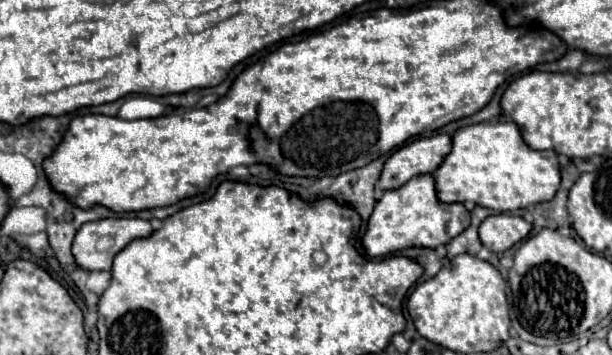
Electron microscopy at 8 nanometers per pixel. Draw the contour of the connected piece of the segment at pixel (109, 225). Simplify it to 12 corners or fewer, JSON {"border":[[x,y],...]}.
{"border":[[145,219],[85,223],[73,257],[85,271],[109,271],[133,239],[149,237]]}

